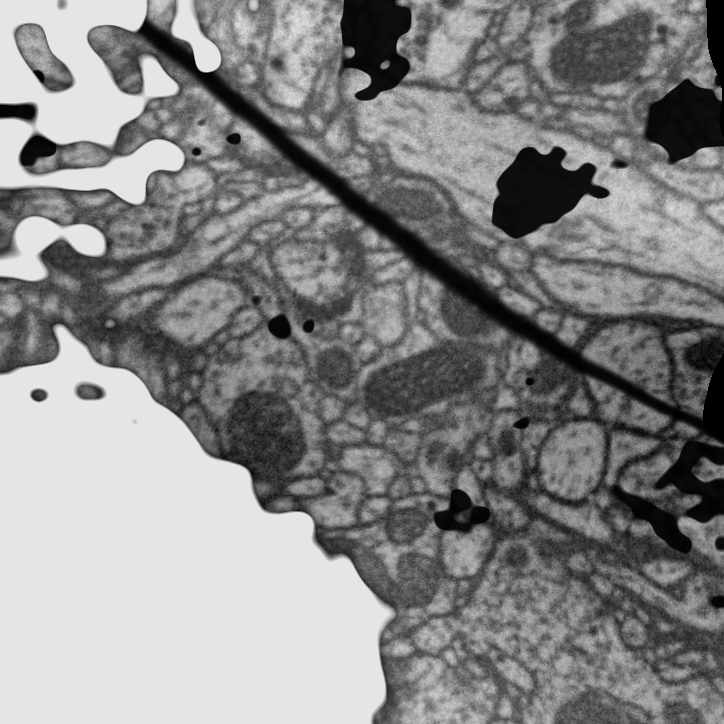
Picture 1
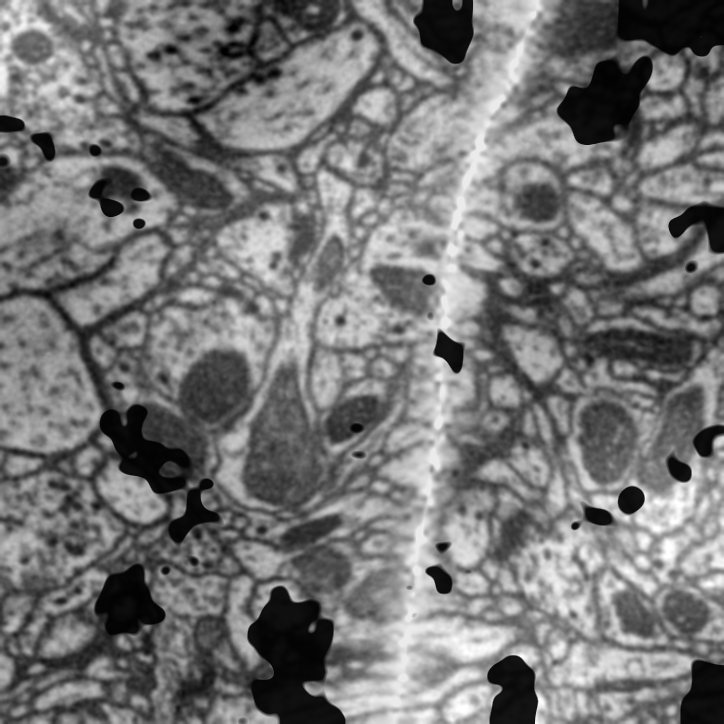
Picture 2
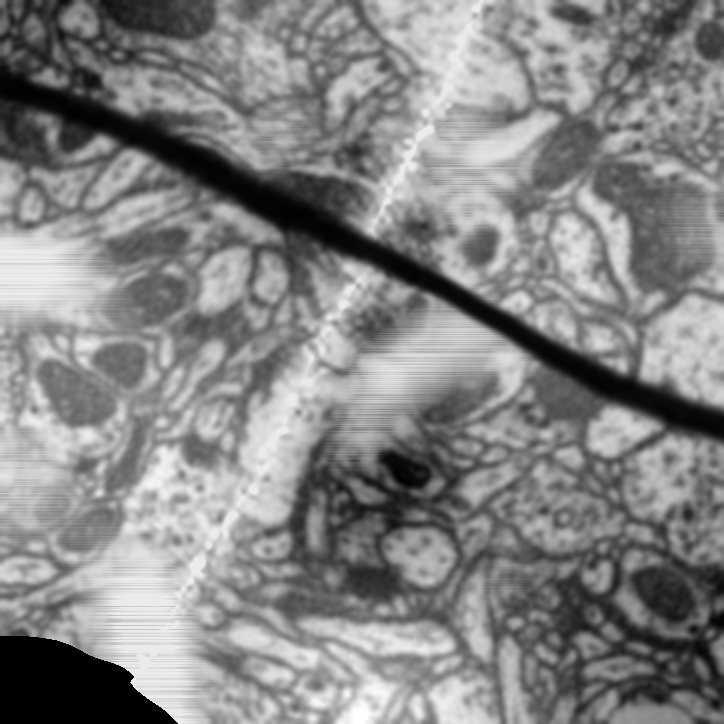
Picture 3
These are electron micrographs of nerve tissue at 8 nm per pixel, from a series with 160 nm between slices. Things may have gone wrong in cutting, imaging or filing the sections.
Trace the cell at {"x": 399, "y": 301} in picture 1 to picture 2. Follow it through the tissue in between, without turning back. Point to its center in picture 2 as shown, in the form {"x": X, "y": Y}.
{"x": 327, "y": 381}

